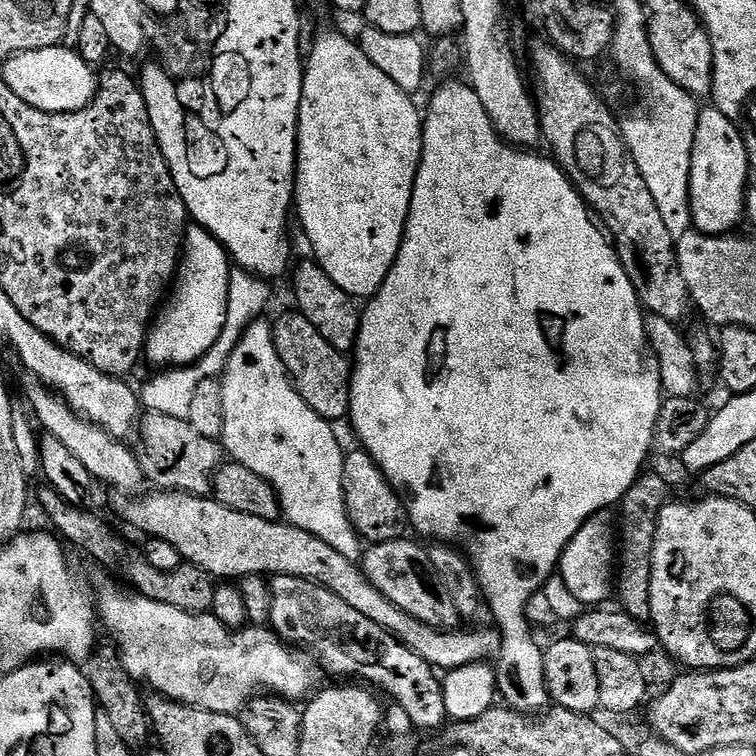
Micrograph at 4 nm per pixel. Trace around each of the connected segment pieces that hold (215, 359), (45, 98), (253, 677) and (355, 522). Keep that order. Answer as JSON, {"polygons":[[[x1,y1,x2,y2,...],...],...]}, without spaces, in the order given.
{"polygons":[[[236,270,228,278,228,305,226,306,226,322,218,342,204,355,201,360,191,366,181,366,157,371,157,376,152,376,140,388,138,395,143,407,148,412,158,414,170,414,170,418,188,419,190,405,198,386,203,380,217,379,223,373,225,366,230,362,230,354,234,354,234,346,242,338,242,334,248,331,248,327,265,315,264,307,272,300,272,292,269,281,252,275,251,272]],[[65,46,20,52,3,61,2,79,22,102,43,112,77,112,96,97,98,76,80,53]],[[116,588,106,589,100,596,100,616,105,626,116,635,116,644,120,647,118,659,124,669,141,685,149,684,153,693,177,700,179,704,190,704,193,708,236,716,247,709,259,692,275,693,283,699,300,702,313,691,312,683,316,680,312,673,313,661,303,651,293,650,285,644,271,627,245,626,233,630,218,622,214,615,178,610,178,606,166,606,166,602,131,595,127,596]],[[357,450,349,451,345,455,344,497,348,517,361,541,373,545,402,540,409,535,408,511,404,509,404,502,394,490,394,486,390,486,386,474,382,474,370,453]]]}

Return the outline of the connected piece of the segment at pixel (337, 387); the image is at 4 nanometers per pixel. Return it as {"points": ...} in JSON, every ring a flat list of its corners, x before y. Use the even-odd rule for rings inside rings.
{"points":[[299,312,275,320,273,332,275,349,289,376,295,381,299,396,324,420,337,422,343,417,345,419,349,415,352,369,347,355,326,342,326,338]]}

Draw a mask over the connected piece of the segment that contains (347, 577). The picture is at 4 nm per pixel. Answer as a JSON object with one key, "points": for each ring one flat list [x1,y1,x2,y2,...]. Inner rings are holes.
{"points":[[163,490,153,491,153,496,148,496,145,500,140,498,128,498,121,506,120,512,124,515,124,520,132,528,137,528,148,538,165,540,170,542,178,550,181,561,198,566,206,570,214,578,223,578,232,582,242,576,262,576,271,578,273,576,293,576,294,578,306,578,314,580,318,586,330,590,330,594,338,594,342,602,348,603,358,614,363,614,365,618,370,618,370,622,378,622,382,630,386,630,398,642,405,644,418,658,422,658,431,668,437,670,451,670,470,666,487,661,489,658,499,657,501,647,500,633,496,630,445,630,426,626,426,622,418,622,406,614,406,610,398,610,386,594,376,590,366,578,363,567,357,561,345,558,343,554,338,554,334,546,329,546,322,542,322,538,314,538,314,534,306,534,306,530,298,530,298,526,280,520,267,520,258,518,254,514,242,514,238,510,230,510,222,506,214,498,206,496,191,496,185,492,166,492]]}

